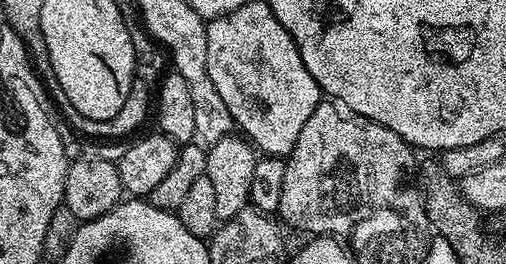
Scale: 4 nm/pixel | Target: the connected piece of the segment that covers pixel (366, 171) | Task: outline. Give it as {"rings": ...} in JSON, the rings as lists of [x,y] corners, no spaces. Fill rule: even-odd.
{"rings":[[[320,102],[313,114],[309,114],[309,122],[305,122],[301,134],[297,134],[293,150],[285,157],[285,183],[281,186],[278,219],[284,225],[292,224],[303,232],[311,232],[307,234],[312,237],[342,237],[350,232],[354,224],[363,220],[367,204],[383,204],[383,200],[399,204],[399,188],[403,188],[403,184],[411,188],[413,184],[413,173],[417,168],[414,155],[416,153],[411,145],[393,134],[389,126],[381,126],[381,122],[356,116],[354,112],[344,110],[338,103]]]}

